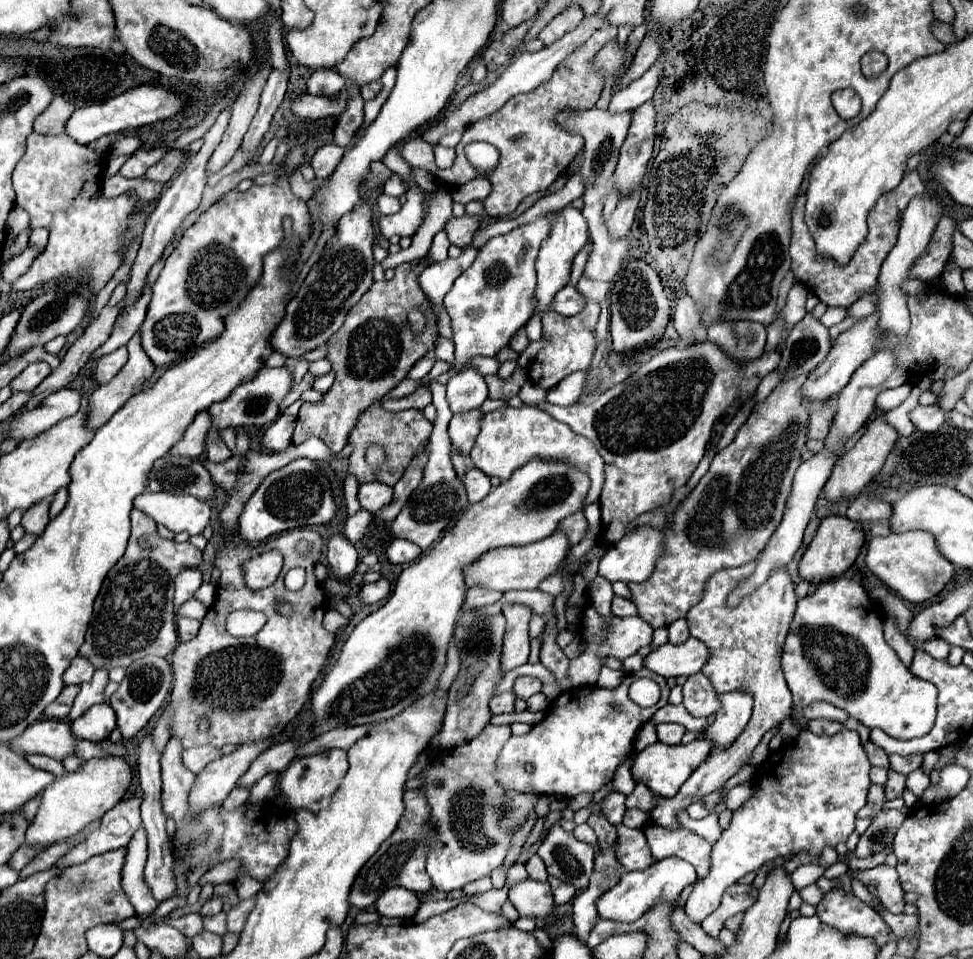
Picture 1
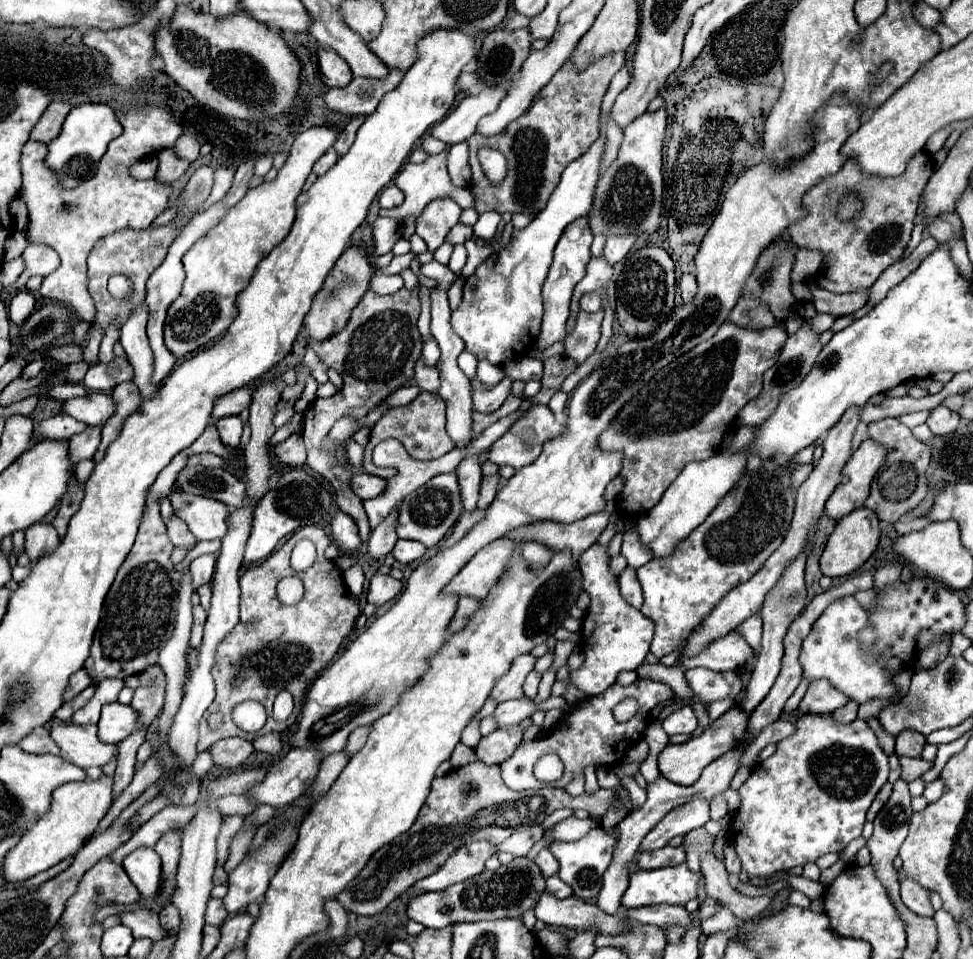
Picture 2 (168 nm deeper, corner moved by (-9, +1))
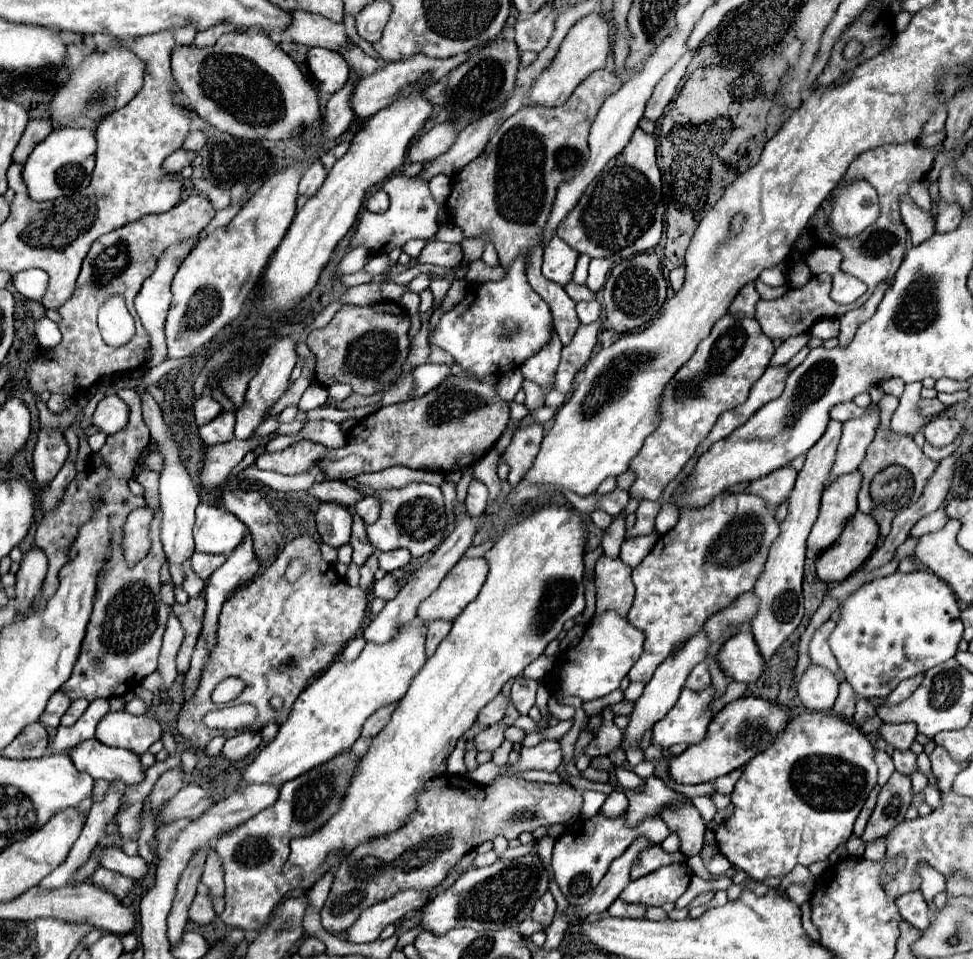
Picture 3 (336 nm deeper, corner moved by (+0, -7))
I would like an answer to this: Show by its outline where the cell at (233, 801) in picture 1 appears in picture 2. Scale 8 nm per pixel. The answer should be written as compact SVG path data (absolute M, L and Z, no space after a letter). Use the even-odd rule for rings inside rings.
M240 815L224 817L224 823L222 823L222 829L218 835L218 863L220 865L224 865L224 861L228 857L228 845L232 841L232 837L240 831L242 825L244 825L244 817L240 817Z

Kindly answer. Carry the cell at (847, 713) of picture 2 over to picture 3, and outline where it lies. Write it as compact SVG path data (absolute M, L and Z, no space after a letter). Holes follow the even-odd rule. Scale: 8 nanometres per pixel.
M843 681L839 685L839 697L837 697L835 705L833 705L833 711L837 715L845 717L845 719L851 719L853 713L855 713L855 699L857 699L855 697L855 691L851 689L851 685L847 681Z

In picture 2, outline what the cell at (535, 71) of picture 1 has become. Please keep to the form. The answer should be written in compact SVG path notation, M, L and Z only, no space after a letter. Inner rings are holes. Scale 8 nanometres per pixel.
M484 87L478 95L470 95L458 103L458 107L432 127L432 135L444 143L460 143L476 133L476 125L488 113L494 113L504 99L508 87Z

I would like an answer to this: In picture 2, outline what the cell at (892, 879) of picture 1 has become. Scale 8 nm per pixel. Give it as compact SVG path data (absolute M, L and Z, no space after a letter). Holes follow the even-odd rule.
M912 877L902 879L900 895L902 895L902 903L910 911L914 911L918 915L934 915L934 909L928 899L928 891L924 887L920 887L918 881L912 881Z

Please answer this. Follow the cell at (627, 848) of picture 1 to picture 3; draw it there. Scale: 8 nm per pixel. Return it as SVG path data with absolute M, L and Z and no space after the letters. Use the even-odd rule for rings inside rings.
M653 845L645 853L641 853L639 859L633 863L633 867L631 867L631 879L639 879L643 875L649 875L651 871L657 871L659 867L675 863L675 861L679 861L679 857L675 853L669 855L669 853L665 853L661 849L661 845Z

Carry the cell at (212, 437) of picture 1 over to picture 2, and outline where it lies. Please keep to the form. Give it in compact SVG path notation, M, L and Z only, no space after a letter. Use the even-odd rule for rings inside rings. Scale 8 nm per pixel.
M222 417L216 421L216 429L220 433L220 441L228 447L240 445L240 435L242 435L242 427L244 423L240 421L240 417Z

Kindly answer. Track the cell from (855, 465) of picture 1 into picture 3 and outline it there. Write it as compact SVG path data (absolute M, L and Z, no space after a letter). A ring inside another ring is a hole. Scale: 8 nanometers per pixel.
M849 473L835 479L821 497L819 517L809 533L807 549L817 553L829 549L841 535L845 523L857 511L857 493L861 487L861 473Z

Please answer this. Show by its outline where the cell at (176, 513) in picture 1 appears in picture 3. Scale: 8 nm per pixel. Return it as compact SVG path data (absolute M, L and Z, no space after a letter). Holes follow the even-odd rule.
M201 503L193 529L195 551L201 553L231 553L247 535L247 527L223 507Z

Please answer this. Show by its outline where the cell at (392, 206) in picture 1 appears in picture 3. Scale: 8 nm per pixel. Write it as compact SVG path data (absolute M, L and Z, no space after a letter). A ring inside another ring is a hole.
M375 191L373 195L367 197L367 203L365 207L371 211L371 213L383 213L387 207L389 207L389 197L385 191Z

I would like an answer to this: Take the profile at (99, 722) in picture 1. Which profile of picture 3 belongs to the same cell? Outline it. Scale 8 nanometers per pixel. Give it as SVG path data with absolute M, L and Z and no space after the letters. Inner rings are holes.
M109 711L97 725L97 739L109 747L123 747L143 755L155 741L161 739L161 725L149 713L131 715L127 711Z

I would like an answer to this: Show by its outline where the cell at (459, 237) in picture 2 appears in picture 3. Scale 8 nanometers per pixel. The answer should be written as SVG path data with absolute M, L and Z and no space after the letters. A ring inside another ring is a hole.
M427 241L427 245L423 247L423 251L417 257L417 263L425 265L437 265L437 267L445 267L445 269L453 269L463 261L463 251L457 243L441 243L441 241Z

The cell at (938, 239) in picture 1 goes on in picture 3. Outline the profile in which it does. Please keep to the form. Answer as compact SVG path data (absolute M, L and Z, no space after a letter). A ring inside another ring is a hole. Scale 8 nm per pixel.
M889 283L879 285L879 287L875 289L875 293L867 299L867 303L865 303L865 305L861 305L861 307L857 307L857 309L853 309L853 311L849 311L849 313L845 313L845 315L839 319L839 321L841 321L839 347L847 347L847 345L853 341L853 335L855 335L857 327L859 327L861 323L865 323L867 319L871 319L871 317L873 317L873 313L875 313L875 309L877 309L877 305L879 305L881 297L885 295L887 287L889 287Z

